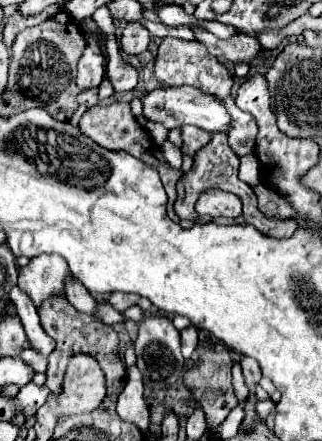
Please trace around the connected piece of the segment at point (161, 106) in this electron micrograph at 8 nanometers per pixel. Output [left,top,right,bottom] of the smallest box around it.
[142,86,230,132]

